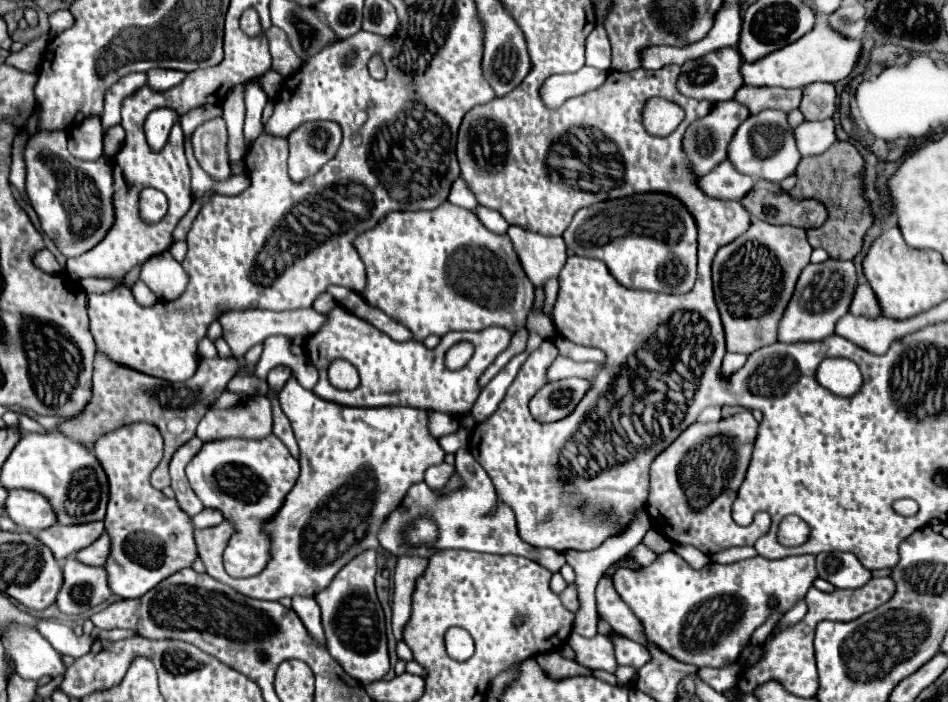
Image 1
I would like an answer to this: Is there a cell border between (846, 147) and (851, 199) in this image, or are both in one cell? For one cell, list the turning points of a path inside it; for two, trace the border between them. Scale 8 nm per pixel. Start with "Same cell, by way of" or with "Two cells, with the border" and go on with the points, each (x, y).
Same cell, by way of (848, 173)

